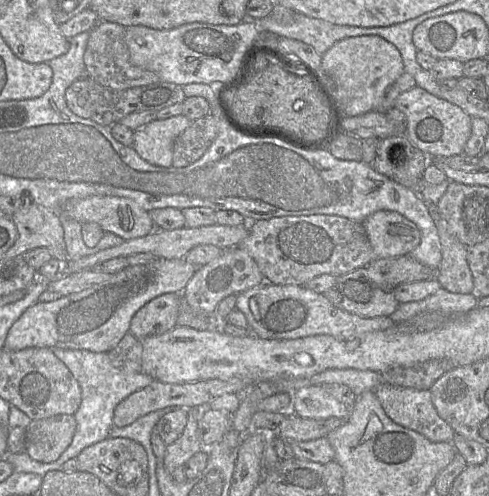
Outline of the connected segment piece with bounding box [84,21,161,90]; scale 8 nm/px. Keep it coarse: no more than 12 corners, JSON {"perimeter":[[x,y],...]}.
{"perimeter":[[126,27],[89,32],[86,75],[116,90],[160,82],[132,64]]}

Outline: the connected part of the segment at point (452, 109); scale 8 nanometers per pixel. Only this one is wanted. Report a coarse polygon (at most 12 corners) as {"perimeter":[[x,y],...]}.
{"perimeter":[[415,86],[395,100],[431,158],[464,154],[472,117]]}

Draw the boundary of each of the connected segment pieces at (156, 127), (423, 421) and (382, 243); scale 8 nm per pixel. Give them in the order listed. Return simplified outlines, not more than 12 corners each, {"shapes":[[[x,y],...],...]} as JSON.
{"shapes":[[[180,114],[134,130],[132,148],[171,167],[176,138],[192,121]],[[381,382],[374,393],[394,423],[431,442],[455,432],[430,390]],[[377,211],[362,225],[374,260],[408,255],[418,227]]]}

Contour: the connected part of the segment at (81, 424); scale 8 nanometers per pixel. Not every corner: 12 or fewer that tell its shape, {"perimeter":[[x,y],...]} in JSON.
{"perimeter":[[50,348],[81,389],[71,444],[51,463],[6,453],[14,472],[61,470],[106,439],[115,407],[154,379],[107,352]]}

